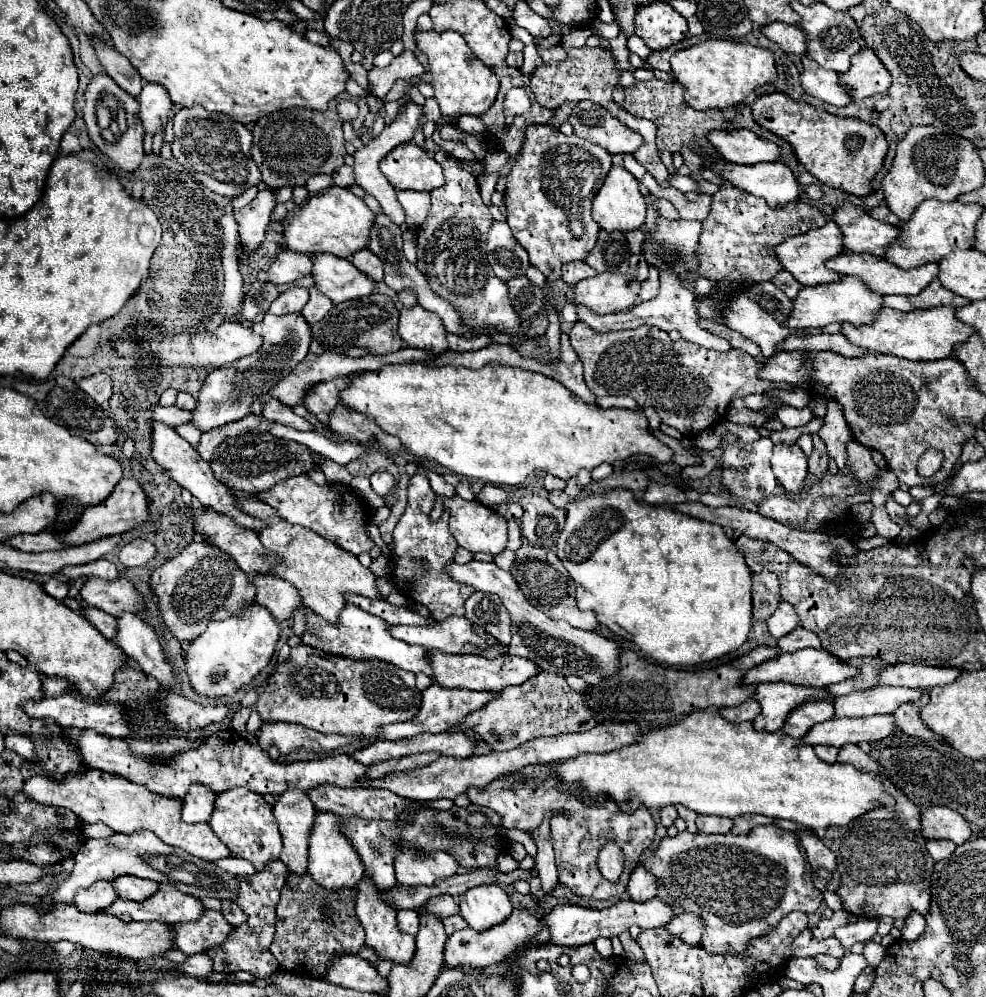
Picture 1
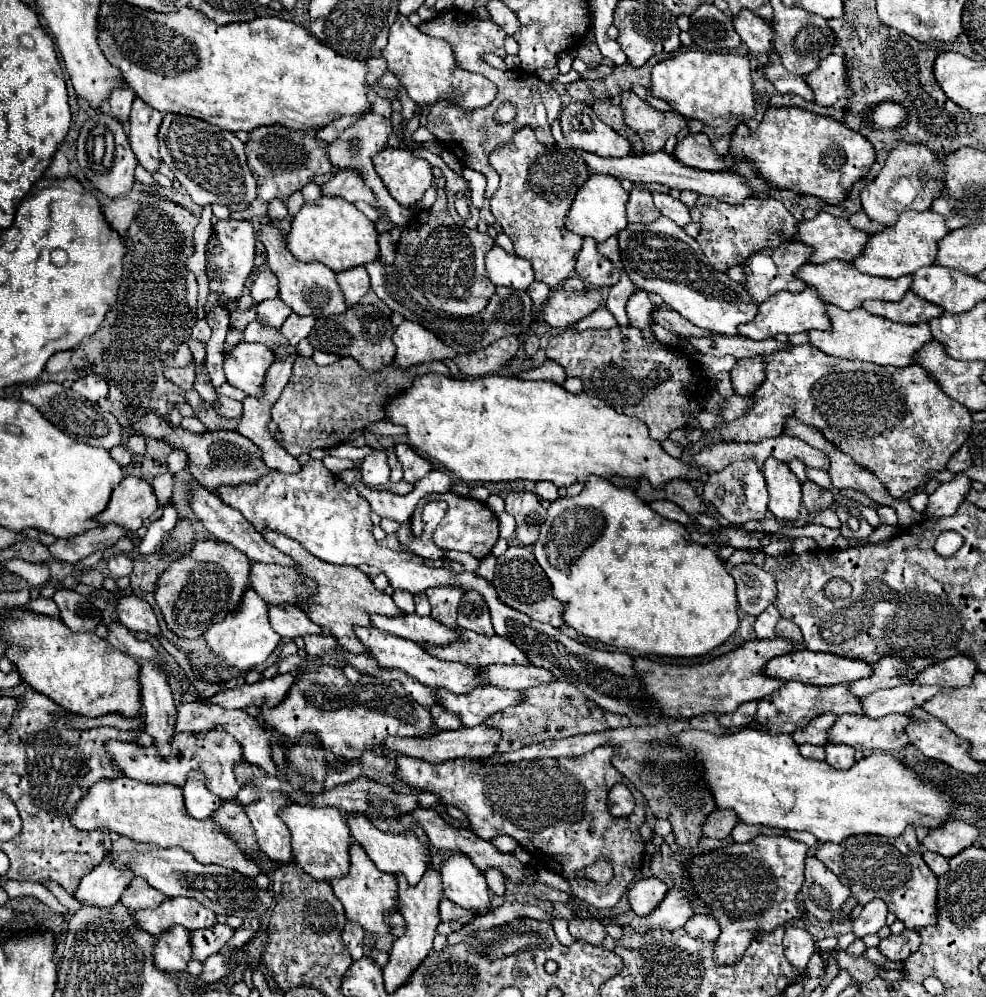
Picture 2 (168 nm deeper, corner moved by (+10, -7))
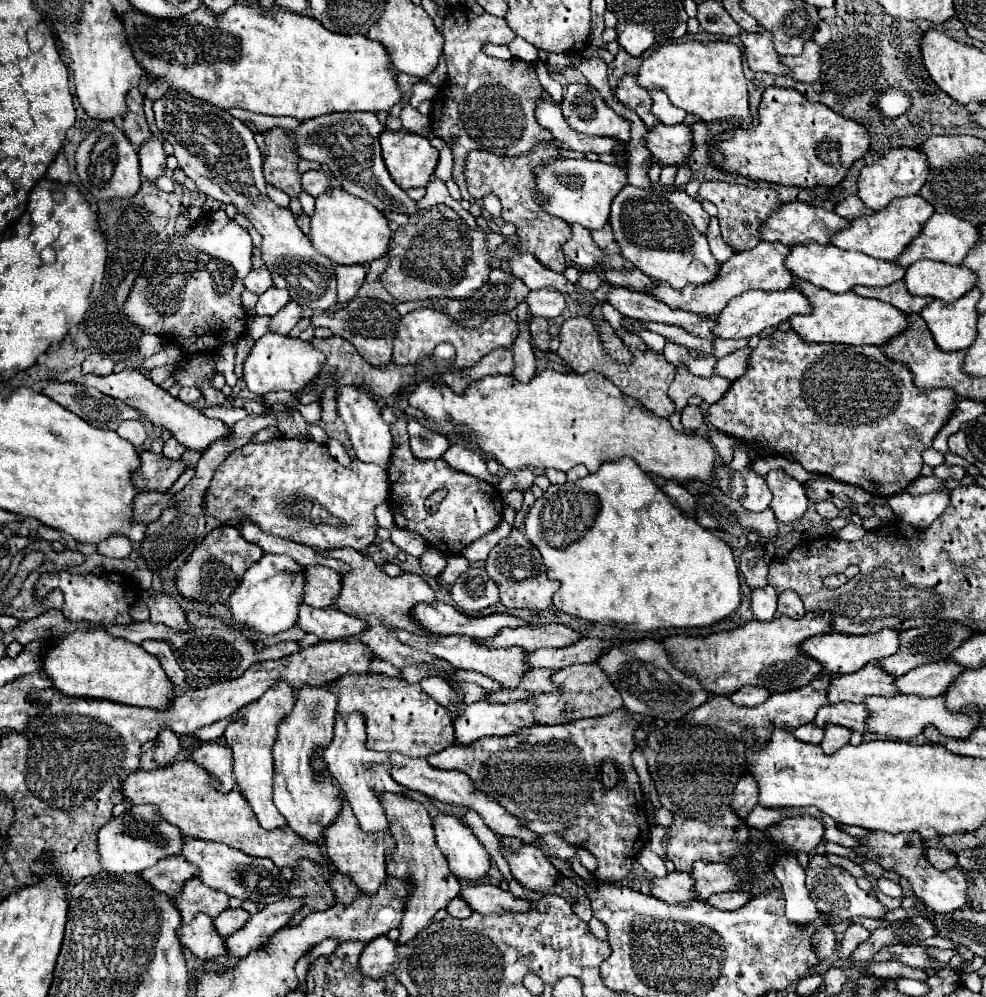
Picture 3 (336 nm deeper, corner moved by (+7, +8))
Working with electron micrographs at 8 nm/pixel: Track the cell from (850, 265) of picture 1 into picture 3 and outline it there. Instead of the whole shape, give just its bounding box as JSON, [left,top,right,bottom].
[784,243,906,293]

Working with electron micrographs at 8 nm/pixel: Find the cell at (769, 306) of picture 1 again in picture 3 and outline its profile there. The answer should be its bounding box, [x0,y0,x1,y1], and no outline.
[610,185,720,289]

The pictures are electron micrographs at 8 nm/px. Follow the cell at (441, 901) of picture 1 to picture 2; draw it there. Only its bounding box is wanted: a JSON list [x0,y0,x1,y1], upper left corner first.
[439,898,473,924]

